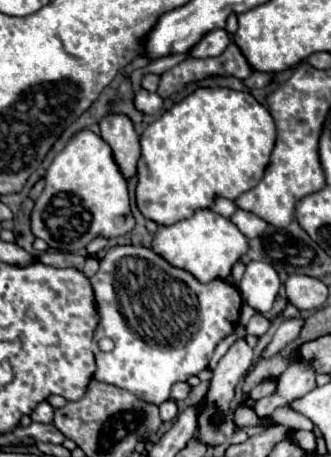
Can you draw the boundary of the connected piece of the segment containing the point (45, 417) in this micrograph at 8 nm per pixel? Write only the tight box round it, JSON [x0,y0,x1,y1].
[31,402,53,424]

